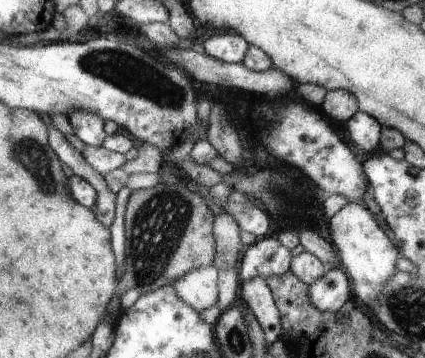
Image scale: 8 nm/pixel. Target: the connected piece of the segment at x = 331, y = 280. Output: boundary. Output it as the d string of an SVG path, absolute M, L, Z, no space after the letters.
M331 269L326 275L310 286L310 303L316 309L335 313L352 297L349 278L342 270Z

